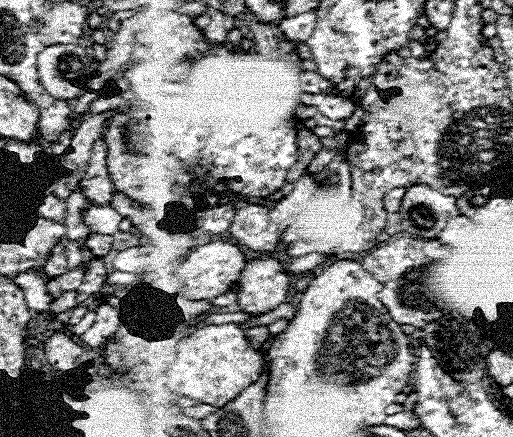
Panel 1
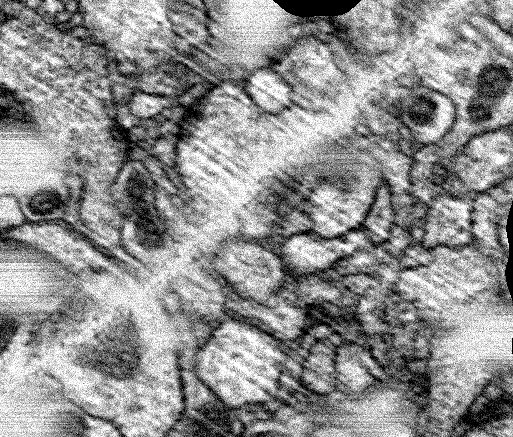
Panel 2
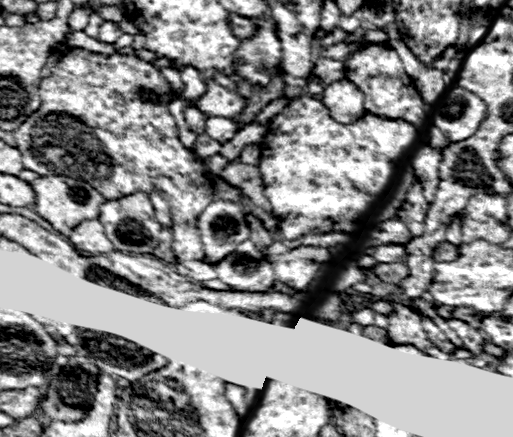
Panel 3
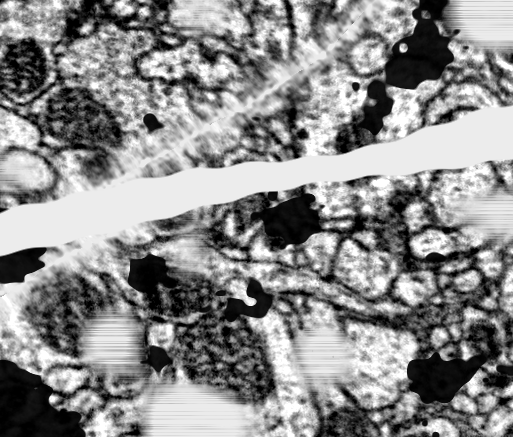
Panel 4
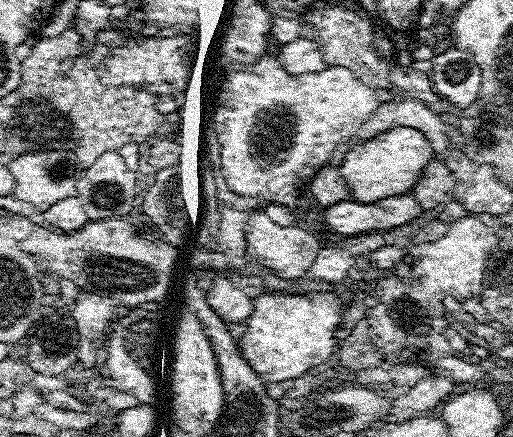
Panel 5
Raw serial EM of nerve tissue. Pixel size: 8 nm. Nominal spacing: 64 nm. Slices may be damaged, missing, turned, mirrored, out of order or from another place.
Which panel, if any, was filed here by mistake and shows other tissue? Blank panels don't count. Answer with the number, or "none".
none

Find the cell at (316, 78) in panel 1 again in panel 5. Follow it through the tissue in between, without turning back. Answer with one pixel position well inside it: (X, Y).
(170, 67)

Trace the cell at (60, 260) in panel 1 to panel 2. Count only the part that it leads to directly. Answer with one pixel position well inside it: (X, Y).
(409, 321)

